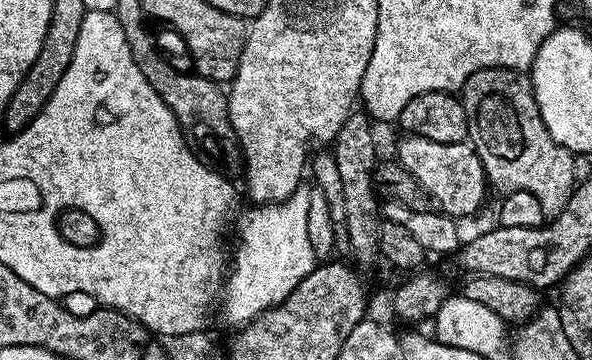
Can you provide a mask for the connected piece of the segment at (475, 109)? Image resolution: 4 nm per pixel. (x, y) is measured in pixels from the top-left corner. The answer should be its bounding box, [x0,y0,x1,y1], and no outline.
[460,68,576,218]

